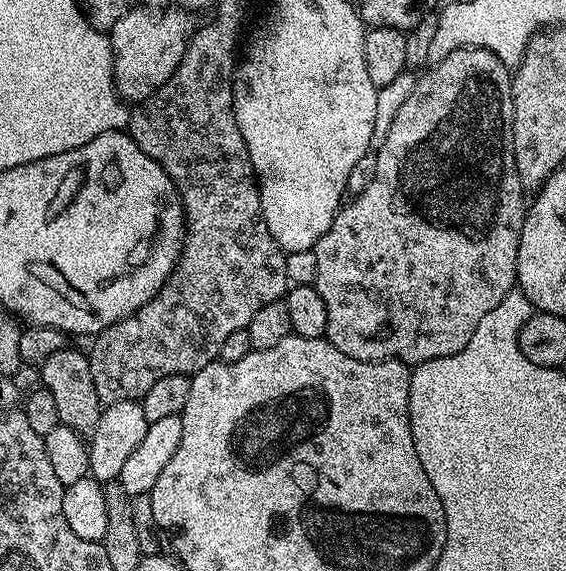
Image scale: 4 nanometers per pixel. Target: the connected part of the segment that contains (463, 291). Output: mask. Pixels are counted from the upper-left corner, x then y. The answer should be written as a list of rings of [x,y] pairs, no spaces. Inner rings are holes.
[[[465,47],[453,51],[444,61],[433,64],[422,76],[417,80],[408,101],[396,113],[384,145],[376,150],[376,175],[372,183],[363,192],[355,194],[350,199],[351,203],[349,200],[338,208],[338,215],[332,221],[328,233],[324,233],[324,237],[320,237],[320,241],[312,249],[316,257],[316,277],[312,285],[318,290],[328,309],[328,325],[324,338],[336,345],[340,353],[356,357],[356,361],[383,363],[385,359],[398,359],[407,365],[417,365],[430,359],[460,353],[460,349],[464,349],[468,341],[472,341],[472,333],[476,333],[476,325],[480,325],[484,313],[492,313],[492,309],[496,309],[496,305],[500,305],[504,297],[516,287],[518,250],[522,226],[528,214],[528,195],[520,181],[514,156],[514,85],[511,68],[506,67],[504,61],[500,61],[500,57],[488,49]]]

